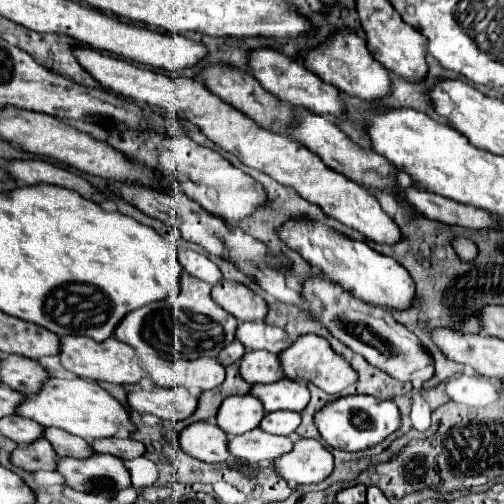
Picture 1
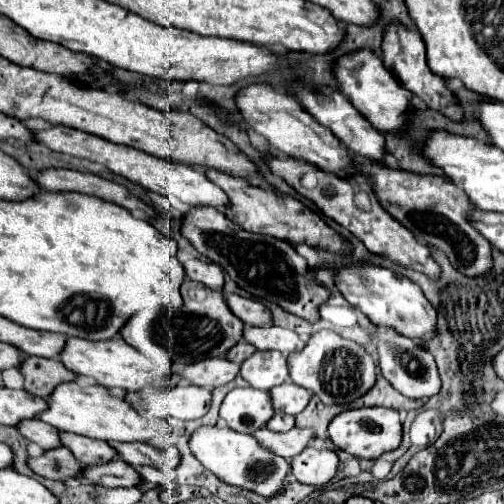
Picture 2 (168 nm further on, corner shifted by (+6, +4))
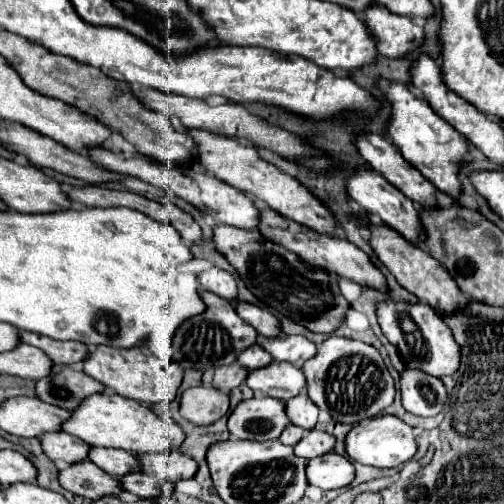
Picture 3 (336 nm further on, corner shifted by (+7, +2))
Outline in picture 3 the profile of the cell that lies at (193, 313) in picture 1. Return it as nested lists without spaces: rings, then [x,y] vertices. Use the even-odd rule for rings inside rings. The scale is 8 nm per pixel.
[[[206,290],[200,292],[200,298],[206,304],[206,310],[202,314],[196,314],[196,316],[184,320],[178,326],[178,330],[174,334],[174,360],[182,368],[194,368],[200,372],[214,368],[214,366],[234,364],[238,354],[256,342],[258,332],[236,314],[232,302],[220,298],[212,292],[206,292]]]

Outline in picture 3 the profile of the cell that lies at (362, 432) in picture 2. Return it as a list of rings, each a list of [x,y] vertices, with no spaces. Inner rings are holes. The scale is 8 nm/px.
[[[390,414],[376,416],[376,418],[370,418],[368,422],[356,424],[346,434],[344,444],[346,444],[346,454],[354,462],[376,466],[376,468],[400,466],[416,454],[416,442],[414,442],[414,436],[412,436],[412,428],[406,422],[402,422],[400,418],[390,416]]]

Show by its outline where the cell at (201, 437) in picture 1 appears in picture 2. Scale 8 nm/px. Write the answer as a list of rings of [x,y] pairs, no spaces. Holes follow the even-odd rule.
[[[207,426],[193,432],[189,446],[193,456],[207,470],[211,470],[221,482],[229,486],[255,492],[261,498],[279,496],[287,486],[285,478],[289,474],[289,460],[273,452],[267,452],[267,448],[259,440],[255,440],[251,434],[239,434],[239,432],[233,432],[231,428]]]

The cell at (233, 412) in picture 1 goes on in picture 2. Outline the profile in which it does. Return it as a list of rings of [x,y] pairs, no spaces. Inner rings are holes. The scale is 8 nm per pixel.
[[[235,388],[221,404],[221,418],[227,422],[227,426],[245,434],[265,428],[273,414],[275,410],[269,392],[255,388]]]

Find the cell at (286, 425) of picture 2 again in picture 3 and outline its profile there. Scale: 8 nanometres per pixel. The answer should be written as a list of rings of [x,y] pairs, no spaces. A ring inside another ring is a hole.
[[[288,424],[288,426],[282,430],[282,434],[280,434],[280,442],[288,444],[288,446],[294,446],[294,444],[302,438],[302,434],[304,434],[304,428],[294,426],[294,424]]]

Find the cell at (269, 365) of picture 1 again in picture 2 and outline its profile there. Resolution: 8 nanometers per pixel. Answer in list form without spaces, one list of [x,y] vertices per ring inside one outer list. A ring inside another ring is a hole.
[[[255,352],[241,364],[241,376],[257,390],[271,390],[289,382],[287,358],[281,352]]]

